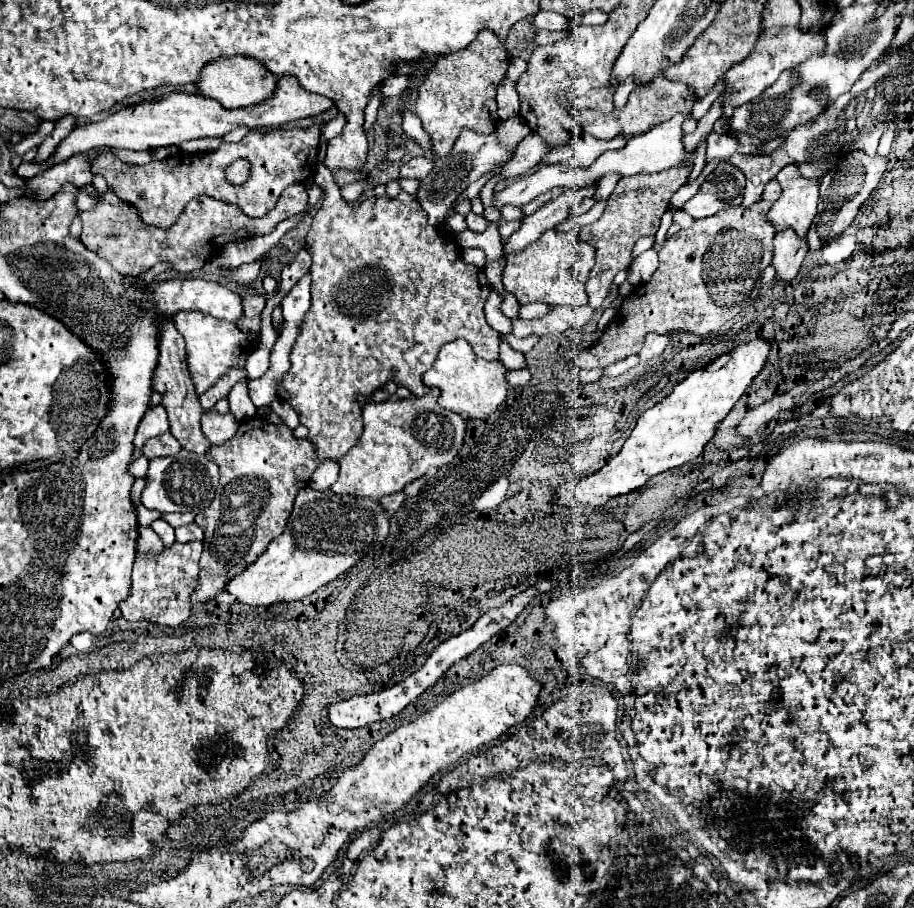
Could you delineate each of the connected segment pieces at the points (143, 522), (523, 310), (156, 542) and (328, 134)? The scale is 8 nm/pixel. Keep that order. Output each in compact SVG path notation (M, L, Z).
M138 506L138 508L136 508L136 514L138 514L138 524L140 524L140 526L150 526L154 520L160 518L158 512L148 510L146 506Z
M528 304L528 306L520 306L520 314L518 318L524 318L524 320L532 320L532 318L540 318L544 316L546 312L550 312L550 306L546 304Z
M146 528L146 530L140 530L140 536L138 536L138 552L140 554L148 553L160 553L164 548L160 548L160 538L154 530Z
M338 114L338 118L334 118L334 120L330 120L330 122L322 128L322 134L324 134L326 142L328 142L328 140L332 140L332 138L336 138L336 136L342 132L344 124L346 124L346 120L344 120L344 116L342 116L342 114Z

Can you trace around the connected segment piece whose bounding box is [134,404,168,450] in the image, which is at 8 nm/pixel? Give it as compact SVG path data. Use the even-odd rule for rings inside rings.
M158 404L154 408L148 408L140 426L138 426L138 432L136 432L136 450L140 450L144 446L146 440L154 438L154 436L160 436L168 432L168 416L166 416L166 410Z

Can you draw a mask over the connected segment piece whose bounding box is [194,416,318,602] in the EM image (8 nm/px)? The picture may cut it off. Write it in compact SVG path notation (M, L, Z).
M256 416L240 424L236 436L206 454L220 468L220 484L210 508L196 514L194 522L204 530L200 580L196 602L214 600L226 584L266 550L286 526L298 490L306 488L318 468L314 446L294 438L286 424L270 424Z

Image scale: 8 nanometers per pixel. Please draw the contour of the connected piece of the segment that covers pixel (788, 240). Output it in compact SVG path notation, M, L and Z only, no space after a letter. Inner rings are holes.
M778 232L774 236L774 258L772 258L776 278L792 282L804 262L806 252L808 252L806 240L798 240L794 232Z

